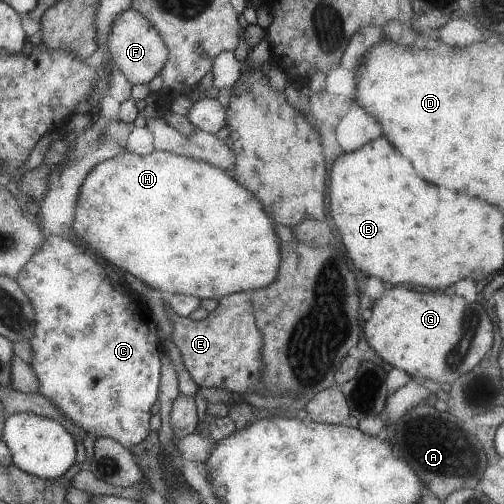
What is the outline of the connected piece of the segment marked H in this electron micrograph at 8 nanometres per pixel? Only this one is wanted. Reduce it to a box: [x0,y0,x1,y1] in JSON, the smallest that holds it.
[71,151,280,300]

